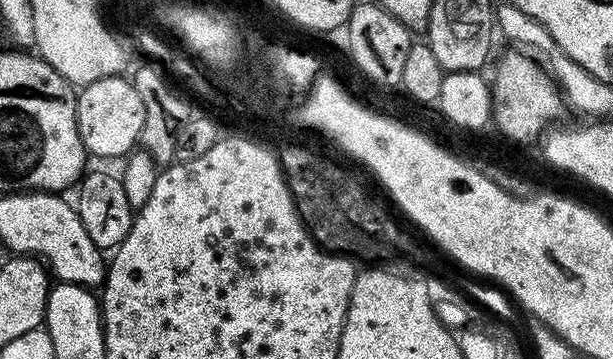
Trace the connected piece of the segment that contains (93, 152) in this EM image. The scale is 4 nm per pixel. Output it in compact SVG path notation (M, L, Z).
M125 75L100 78L85 85L77 97L78 133L91 157L122 158L139 143L144 126L144 102L140 102L140 94L136 94L133 83Z

